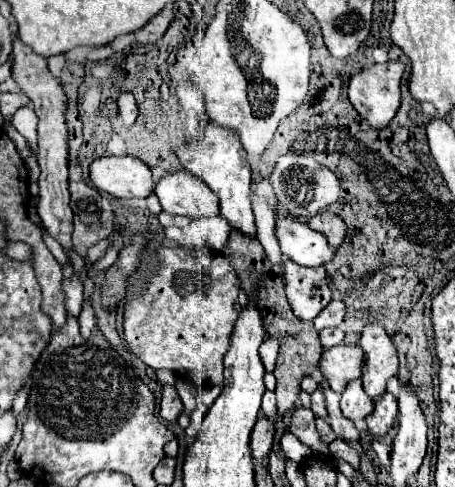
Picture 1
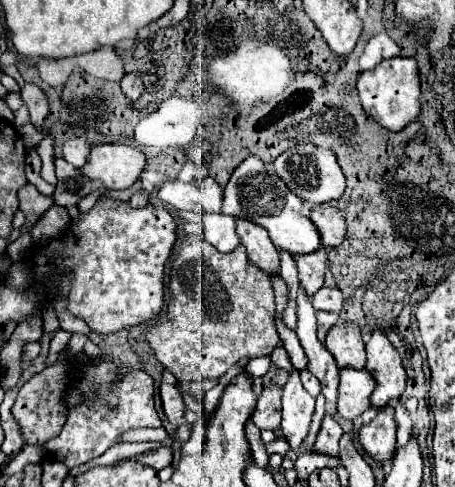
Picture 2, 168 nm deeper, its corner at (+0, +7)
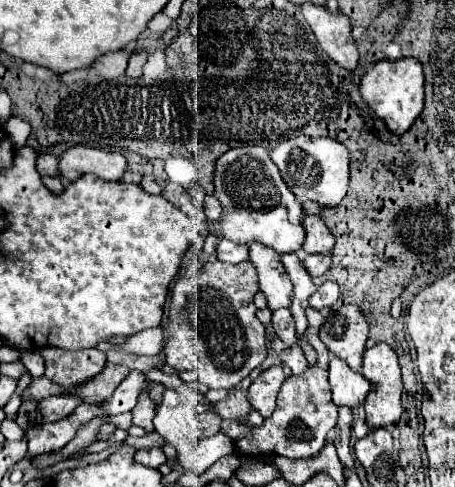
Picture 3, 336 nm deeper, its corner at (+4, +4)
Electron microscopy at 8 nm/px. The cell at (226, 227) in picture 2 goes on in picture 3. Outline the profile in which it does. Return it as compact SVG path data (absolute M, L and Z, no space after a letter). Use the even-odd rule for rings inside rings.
M220 239L218 243L218 249L216 249L216 257L224 263L242 263L248 259L248 247L246 245L238 245L234 241L228 241L228 239Z

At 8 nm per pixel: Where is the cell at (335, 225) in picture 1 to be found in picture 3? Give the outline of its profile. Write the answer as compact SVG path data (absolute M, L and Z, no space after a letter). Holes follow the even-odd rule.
M306 215L302 225L304 225L304 231L306 231L306 239L304 239L302 249L306 253L328 255L334 247L334 237L328 231L328 227L324 225L324 221L316 215Z

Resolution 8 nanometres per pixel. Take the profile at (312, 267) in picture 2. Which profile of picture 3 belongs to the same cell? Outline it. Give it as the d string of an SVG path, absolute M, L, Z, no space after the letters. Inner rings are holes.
M302 255L302 263L306 265L312 277L322 277L330 269L332 257L330 255Z

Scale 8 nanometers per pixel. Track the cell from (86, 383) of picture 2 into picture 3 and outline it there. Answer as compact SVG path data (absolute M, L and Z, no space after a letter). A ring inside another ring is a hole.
M144 389L142 391L142 395L140 395L140 399L138 399L138 405L134 407L134 425L140 425L140 427L144 427L148 433L152 433L154 431L154 423L152 423L152 419L154 419L154 415L156 415L156 409L158 409L158 405L154 403L154 401L150 401L150 397L148 397L148 391Z

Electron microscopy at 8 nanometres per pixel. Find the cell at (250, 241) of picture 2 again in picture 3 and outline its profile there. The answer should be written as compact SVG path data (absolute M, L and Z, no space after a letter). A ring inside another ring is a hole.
M250 243L250 261L258 271L258 283L268 299L268 309L276 311L290 307L292 303L292 283L282 267L280 255L260 243Z

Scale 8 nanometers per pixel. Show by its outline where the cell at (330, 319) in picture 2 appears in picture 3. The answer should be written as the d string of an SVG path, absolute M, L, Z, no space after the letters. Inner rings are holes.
M308 307L308 311L310 313L308 313L306 339L318 355L316 365L310 365L302 375L292 375L290 379L286 379L282 383L280 393L278 393L278 405L276 405L272 417L264 419L264 423L260 427L252 425L248 419L242 419L242 423L252 431L248 437L240 437L238 441L234 441L236 451L240 451L242 455L258 457L258 455L272 453L272 455L284 455L288 459L308 459L322 451L322 447L326 445L326 439L330 437L330 433L336 425L338 407L332 403L328 375L326 375L330 353L318 337L318 331L320 331L320 325L324 319L318 311L314 311L310 307Z

